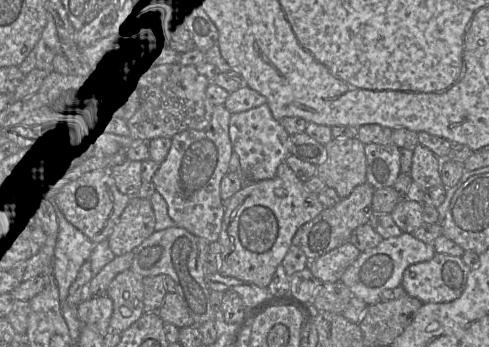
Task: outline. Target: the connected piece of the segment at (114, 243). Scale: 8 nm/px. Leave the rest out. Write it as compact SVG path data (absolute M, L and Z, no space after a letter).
M131 196L129 203L108 237L115 256L134 251L155 231L155 215L149 199Z

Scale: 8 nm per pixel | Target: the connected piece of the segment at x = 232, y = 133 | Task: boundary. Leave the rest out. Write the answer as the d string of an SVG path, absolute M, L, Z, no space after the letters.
M267 103L251 109L231 113L229 137L237 153L244 177L248 181L261 181L275 176L278 166L290 154L290 134L277 120Z

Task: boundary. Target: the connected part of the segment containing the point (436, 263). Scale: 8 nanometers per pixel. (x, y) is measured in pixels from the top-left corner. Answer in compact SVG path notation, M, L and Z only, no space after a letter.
M436 252L430 260L408 266L404 271L401 285L406 294L418 298L423 303L450 302L463 292L469 271L470 268L461 257Z

